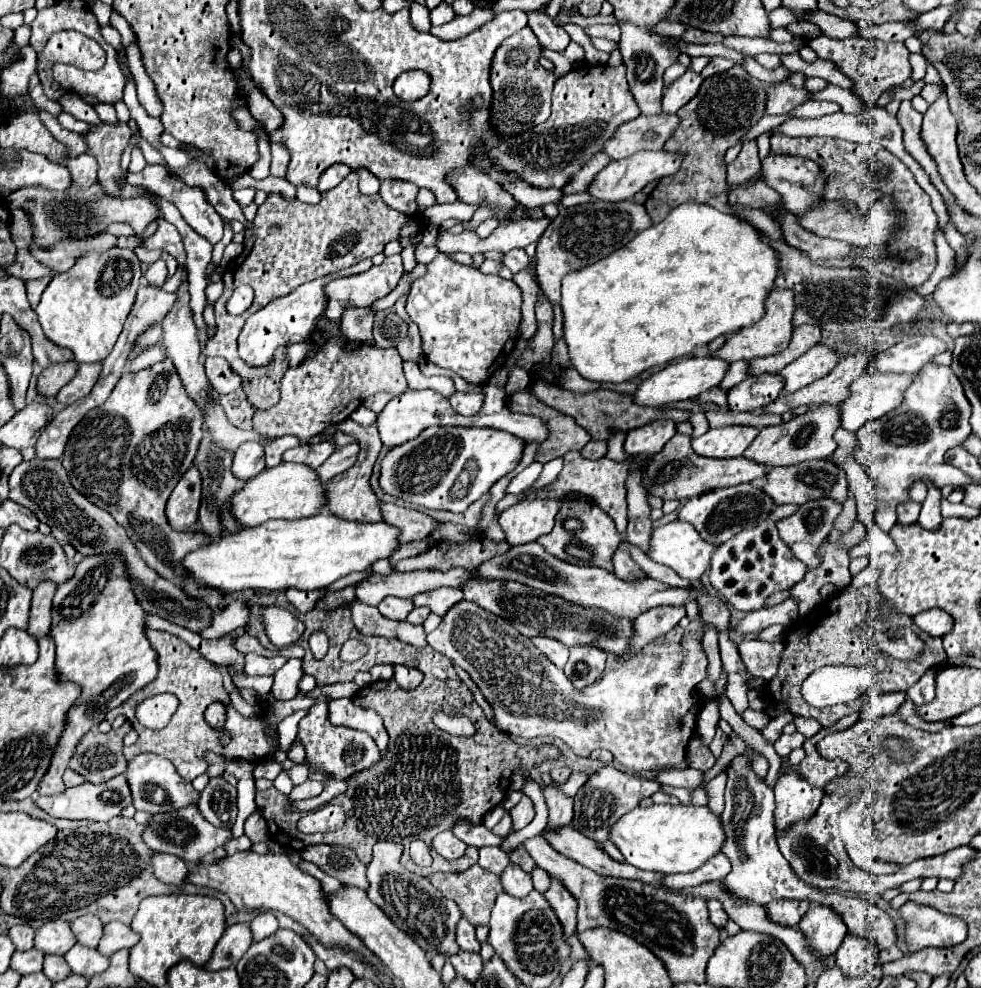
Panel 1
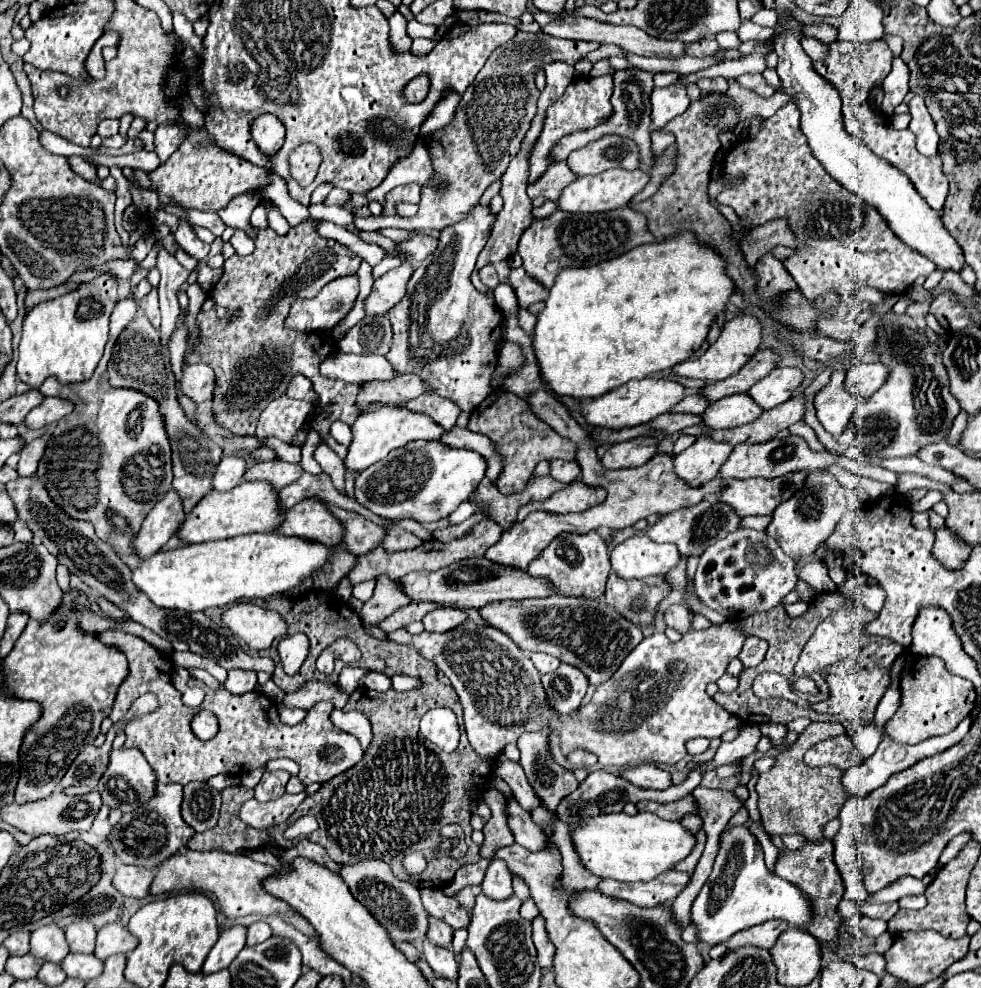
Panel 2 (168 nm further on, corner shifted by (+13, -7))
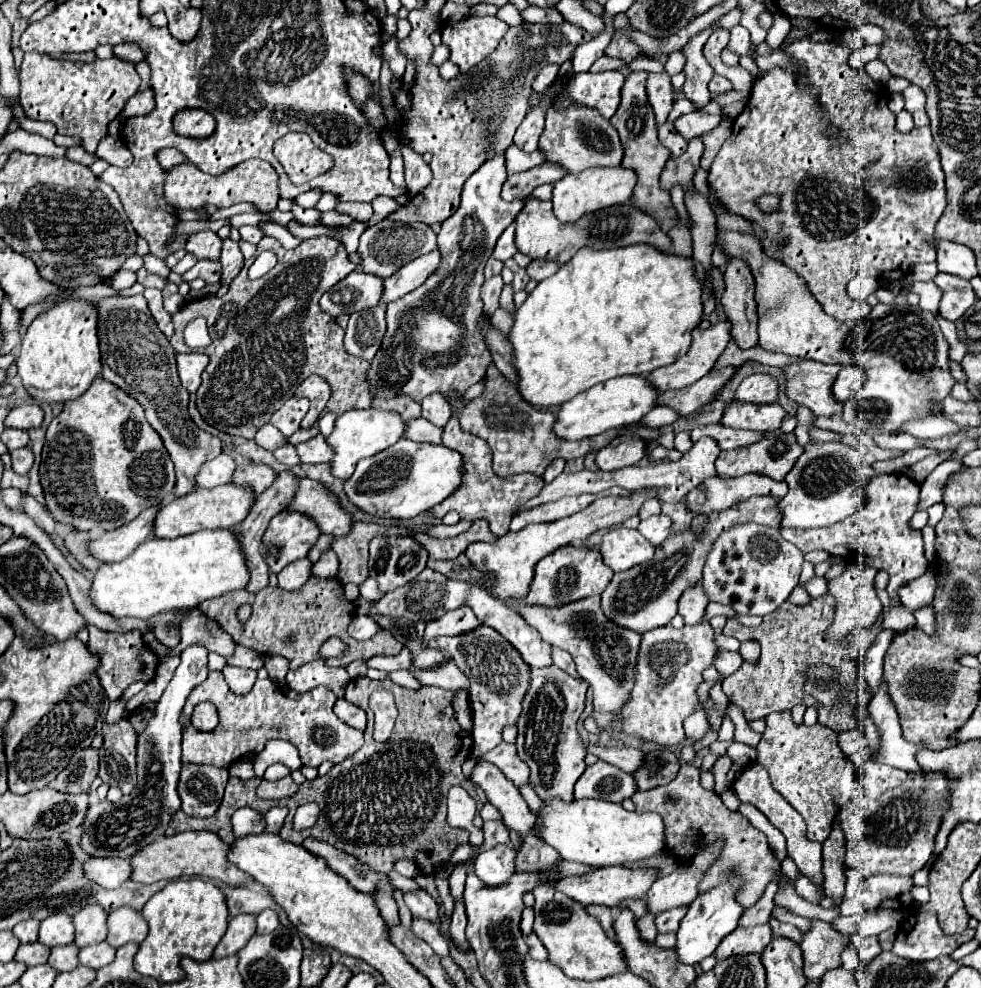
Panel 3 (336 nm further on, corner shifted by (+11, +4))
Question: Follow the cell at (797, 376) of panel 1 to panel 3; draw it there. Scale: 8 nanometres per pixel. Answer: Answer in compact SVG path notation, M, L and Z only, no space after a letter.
M750 375L746 377L734 393L734 401L738 403L776 403L778 401L778 383L770 375Z

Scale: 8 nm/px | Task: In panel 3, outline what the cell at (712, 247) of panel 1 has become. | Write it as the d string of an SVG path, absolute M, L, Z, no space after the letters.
M630 245L630 247L616 247L616 249L604 249L604 251L596 251L590 247L584 247L582 251L578 251L568 263L564 263L552 277L540 281L536 285L536 289L528 295L528 299L516 309L514 313L514 325L508 333L508 343L512 345L512 365L518 373L518 393L522 395L522 399L538 409L550 409L556 405L562 405L566 401L570 401L574 395L604 383L608 379L620 377L620 375L648 375L650 371L670 365L674 363L678 357L682 357L682 353L686 353L686 349L690 347L690 333L692 329L700 323L702 317L702 299L700 299L702 291L700 291L700 283L694 277L692 271L692 261L690 259L682 259L676 255L668 255L668 253L660 253L654 247L648 245Z

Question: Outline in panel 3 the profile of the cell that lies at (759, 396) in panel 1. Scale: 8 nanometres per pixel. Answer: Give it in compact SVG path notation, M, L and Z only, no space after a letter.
M778 403L770 405L726 405L726 413L722 423L732 429L748 429L758 431L762 435L770 435L780 429L786 411Z

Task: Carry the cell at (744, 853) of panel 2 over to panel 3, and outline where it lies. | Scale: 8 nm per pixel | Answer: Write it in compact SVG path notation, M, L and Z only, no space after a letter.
M726 881L726 885L712 889L712 893L696 897L696 901L688 907L688 913L680 921L680 929L676 933L678 963L698 965L704 957L708 957L716 951L720 941L728 933L732 933L734 927L738 927L738 919L744 909L738 905L738 901L734 901L734 891L738 891L738 881Z

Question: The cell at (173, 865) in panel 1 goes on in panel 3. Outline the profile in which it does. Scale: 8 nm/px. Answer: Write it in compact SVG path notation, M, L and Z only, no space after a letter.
M92 857L84 865L86 879L98 883L104 889L116 889L130 879L130 861L126 859L108 859L108 857Z

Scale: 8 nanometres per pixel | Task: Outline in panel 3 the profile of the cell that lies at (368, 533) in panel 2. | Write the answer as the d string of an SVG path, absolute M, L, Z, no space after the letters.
M298 479L298 489L286 511L308 515L320 529L320 533L342 535L350 531L354 523L352 515L342 509L338 497L322 483L312 479Z

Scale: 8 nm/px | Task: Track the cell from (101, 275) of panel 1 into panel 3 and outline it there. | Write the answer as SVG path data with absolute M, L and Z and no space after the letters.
M60 301L40 313L22 339L22 351L16 359L18 377L26 393L40 403L60 403L78 399L100 375L100 347L96 335L98 315L88 301Z

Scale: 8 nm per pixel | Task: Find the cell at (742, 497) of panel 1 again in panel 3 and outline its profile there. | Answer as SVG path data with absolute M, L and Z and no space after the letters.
M656 515L656 517L650 517L650 519L644 519L640 521L638 525L638 533L642 533L654 547L658 547L670 533L670 517L666 515Z

